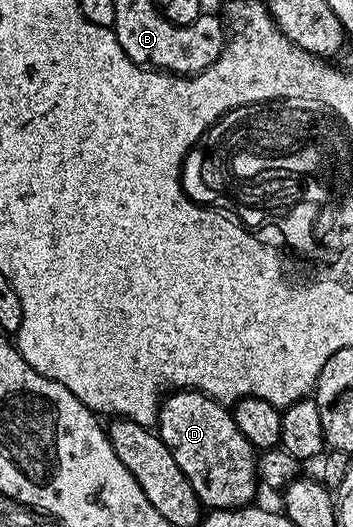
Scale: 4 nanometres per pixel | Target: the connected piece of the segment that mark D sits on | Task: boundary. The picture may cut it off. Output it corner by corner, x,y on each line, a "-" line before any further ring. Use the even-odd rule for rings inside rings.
171,391
161,401
156,431
164,446
172,450
172,458
176,458
176,466
184,470
184,478
188,478
192,490
196,490
196,498
202,503
203,509
245,508
253,501
250,499
257,494
258,488
260,489
256,450
248,442
248,438
240,434
238,421
234,419
234,413
227,405
218,403
214,397
207,396
204,392

